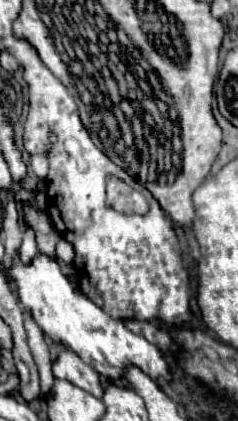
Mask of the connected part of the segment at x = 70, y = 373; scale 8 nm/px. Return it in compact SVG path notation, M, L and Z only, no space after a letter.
M62 350L60 356L54 360L52 368L54 368L54 378L68 380L68 382L76 384L78 388L90 392L96 398L104 396L104 386L100 382L100 374L92 366L82 362L72 350Z

